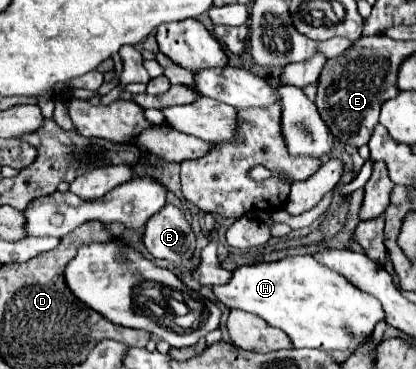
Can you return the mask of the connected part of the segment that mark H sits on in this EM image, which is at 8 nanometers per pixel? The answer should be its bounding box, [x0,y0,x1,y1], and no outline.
[214,256,384,352]

